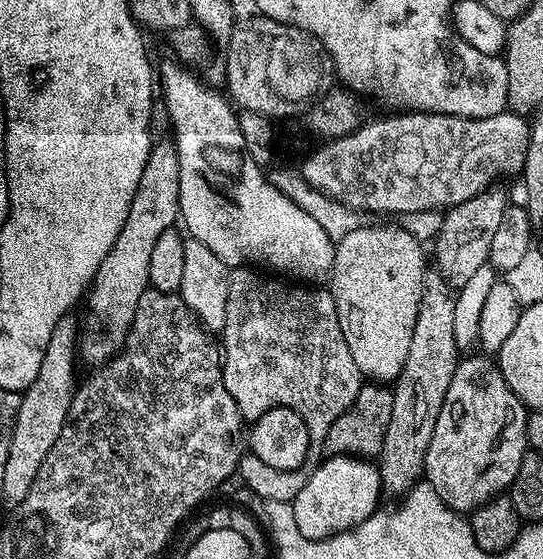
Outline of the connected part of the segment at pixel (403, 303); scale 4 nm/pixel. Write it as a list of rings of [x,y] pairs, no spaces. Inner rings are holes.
[[[360,226],[349,234],[344,234],[336,242],[334,252],[334,264],[332,265],[332,276],[330,279],[330,293],[336,311],[338,312],[338,324],[342,324],[342,336],[346,340],[346,348],[350,348],[350,356],[354,356],[354,364],[358,364],[361,375],[370,377],[380,384],[388,384],[400,377],[402,368],[406,364],[406,356],[410,352],[410,340],[414,337],[414,320],[418,320],[418,304],[422,304],[422,288],[424,287],[424,250],[420,242],[408,230],[400,226]]]

